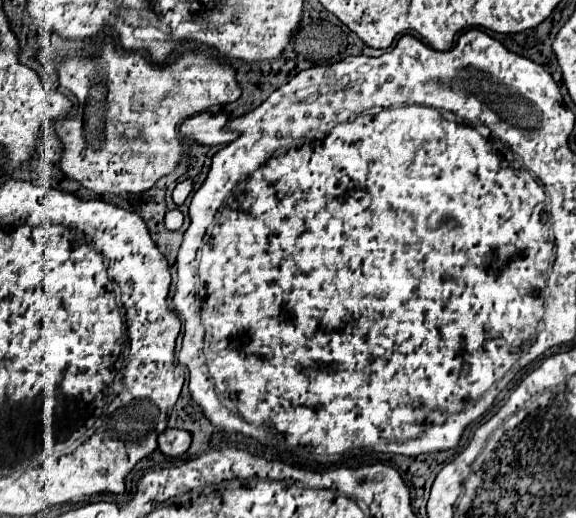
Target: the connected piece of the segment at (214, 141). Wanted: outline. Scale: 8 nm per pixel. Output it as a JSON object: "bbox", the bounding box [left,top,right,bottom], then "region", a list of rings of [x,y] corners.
{"bbox":[181,113,237,145],"region":[[[199,113],[183,121],[181,135],[191,137],[199,145],[223,145],[231,143],[237,135],[235,131],[227,131],[227,115],[223,113]]]}

